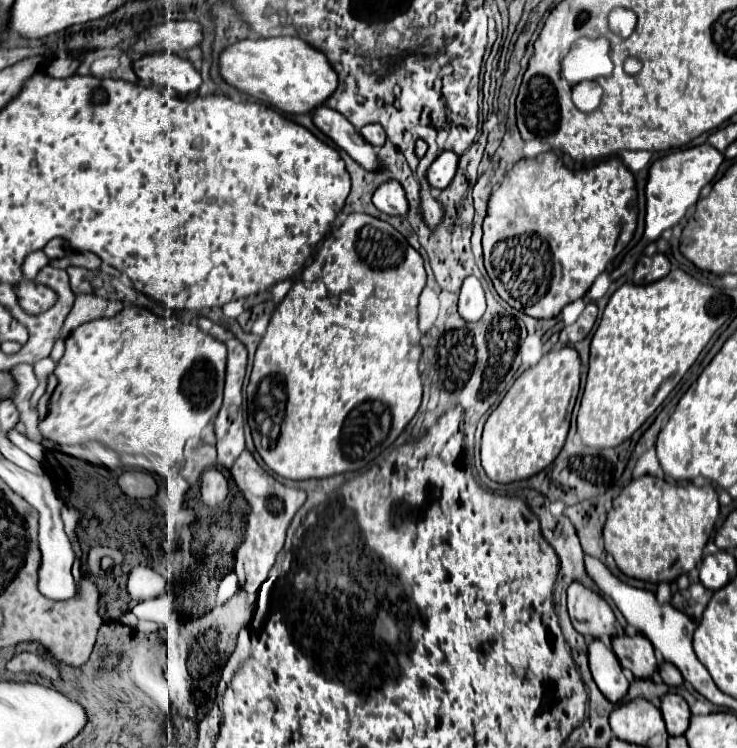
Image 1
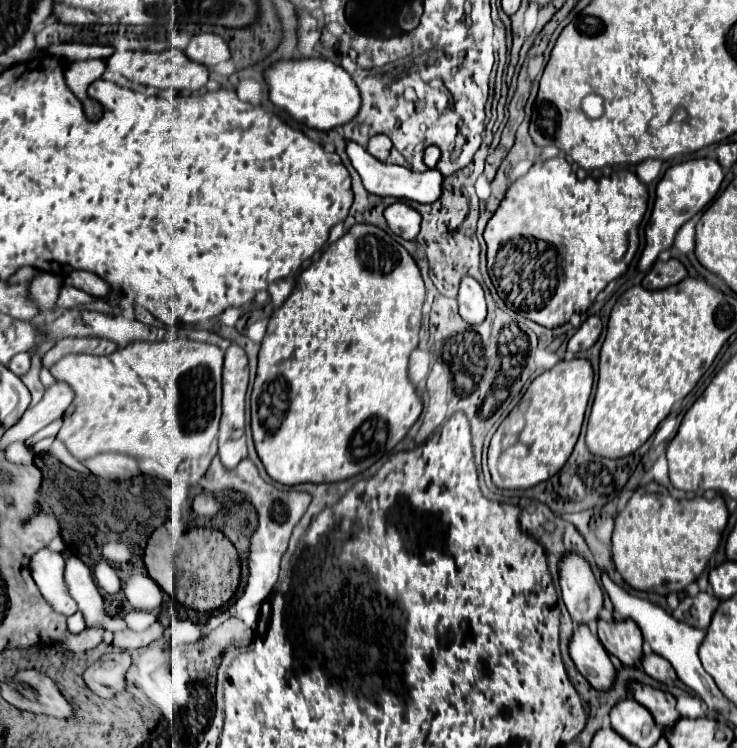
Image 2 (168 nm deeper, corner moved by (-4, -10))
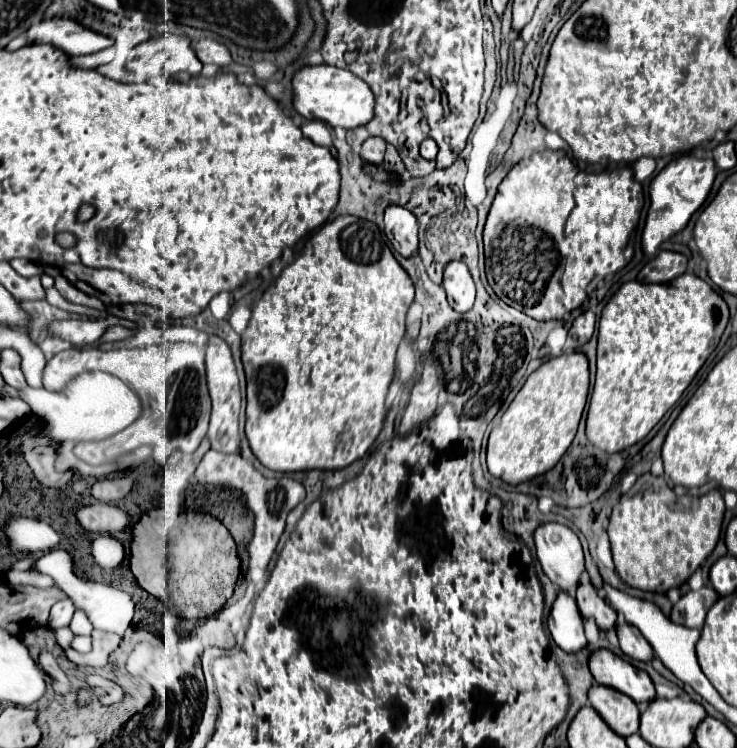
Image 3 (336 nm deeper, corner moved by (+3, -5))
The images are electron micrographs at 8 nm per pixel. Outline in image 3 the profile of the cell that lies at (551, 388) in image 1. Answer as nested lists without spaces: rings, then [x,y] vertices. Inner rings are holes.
[[[579,351],[553,357],[539,365],[513,403],[507,407],[499,423],[491,429],[487,445],[487,469],[493,477],[517,485],[529,481],[549,469],[569,449],[589,393],[589,365]]]

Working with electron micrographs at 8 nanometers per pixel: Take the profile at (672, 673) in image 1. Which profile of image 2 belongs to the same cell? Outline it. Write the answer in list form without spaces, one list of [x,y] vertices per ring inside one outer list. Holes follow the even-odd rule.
[[[644,652],[644,656],[642,656],[642,668],[644,668],[644,672],[648,676],[652,676],[652,678],[656,678],[660,682],[664,682],[666,678],[676,680],[676,672],[668,664],[668,660],[664,660],[662,656],[658,656],[654,652]]]

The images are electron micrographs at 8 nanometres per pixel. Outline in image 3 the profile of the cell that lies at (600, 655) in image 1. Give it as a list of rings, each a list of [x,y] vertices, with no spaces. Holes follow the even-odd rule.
[[[559,591],[553,603],[553,609],[547,619],[547,627],[557,647],[561,647],[565,653],[581,651],[581,647],[587,647],[583,617],[577,611],[577,603],[563,591]]]

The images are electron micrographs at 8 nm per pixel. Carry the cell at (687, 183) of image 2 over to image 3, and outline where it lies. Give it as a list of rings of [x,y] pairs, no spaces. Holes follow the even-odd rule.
[[[683,155],[673,159],[663,171],[657,173],[657,177],[649,185],[651,205],[647,211],[647,221],[641,237],[641,247],[647,257],[651,257],[663,241],[667,241],[671,235],[679,233],[687,225],[691,215],[705,203],[713,179],[715,179],[713,159],[699,159],[693,155]]]

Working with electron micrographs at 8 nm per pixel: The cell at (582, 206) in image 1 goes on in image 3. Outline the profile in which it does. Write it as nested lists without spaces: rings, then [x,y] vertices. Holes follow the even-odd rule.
[[[543,151],[543,153],[533,153],[531,157],[523,159],[521,163],[517,163],[507,177],[501,181],[497,197],[491,205],[491,211],[487,215],[487,223],[483,229],[483,243],[485,243],[485,269],[487,269],[487,281],[491,285],[491,289],[497,293],[497,297],[501,297],[507,305],[523,311],[525,315],[537,319],[537,321],[551,321],[551,319],[563,319],[565,313],[577,309],[587,295],[597,287],[597,283],[609,275],[619,271],[621,267],[627,265],[627,257],[623,255],[623,249],[629,241],[629,233],[635,229],[639,215],[641,215],[641,207],[643,207],[643,187],[641,183],[635,179],[633,171],[625,169],[625,171],[581,171],[581,167],[577,163],[571,163],[571,159],[567,157],[567,153],[563,151]]]

